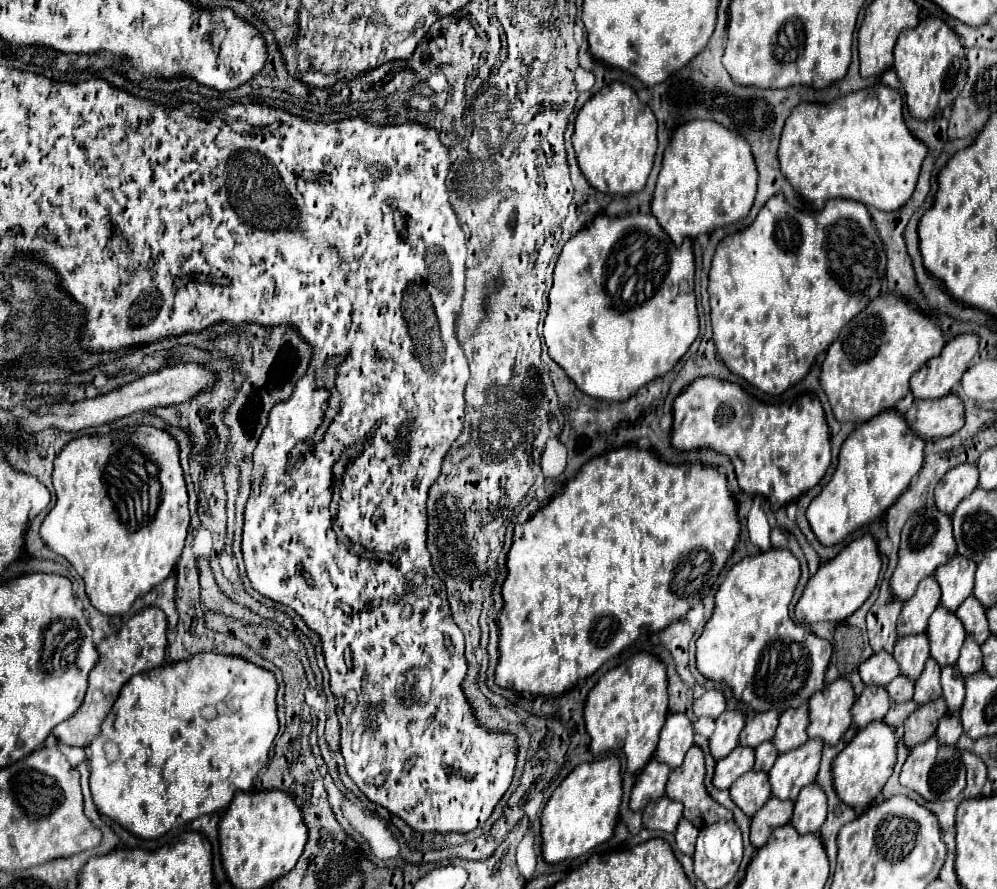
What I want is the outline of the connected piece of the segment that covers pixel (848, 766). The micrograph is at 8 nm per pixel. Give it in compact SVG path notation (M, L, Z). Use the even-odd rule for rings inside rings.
M876 721L866 725L856 737L844 747L844 751L834 759L832 777L836 793L850 807L868 809L876 795L882 791L884 783L890 779L892 769L896 765L896 735L894 727L888 727L884 721Z

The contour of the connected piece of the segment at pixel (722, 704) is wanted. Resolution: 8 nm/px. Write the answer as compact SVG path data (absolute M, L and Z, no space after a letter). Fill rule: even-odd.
M706 691L702 693L696 701L694 701L694 713L698 717L710 717L710 719L716 719L720 713L726 711L726 699L724 699L724 693L722 691Z

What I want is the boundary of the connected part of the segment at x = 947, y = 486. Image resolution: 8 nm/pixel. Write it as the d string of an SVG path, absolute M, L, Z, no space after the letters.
M956 465L950 469L934 489L936 507L946 515L952 515L956 505L978 487L976 465Z

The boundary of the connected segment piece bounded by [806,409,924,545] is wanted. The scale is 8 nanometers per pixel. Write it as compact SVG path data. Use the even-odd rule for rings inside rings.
M896 409L880 411L848 435L840 449L838 467L830 483L816 495L806 511L810 527L822 545L844 541L858 527L882 517L906 491L924 463L924 441L904 423Z

